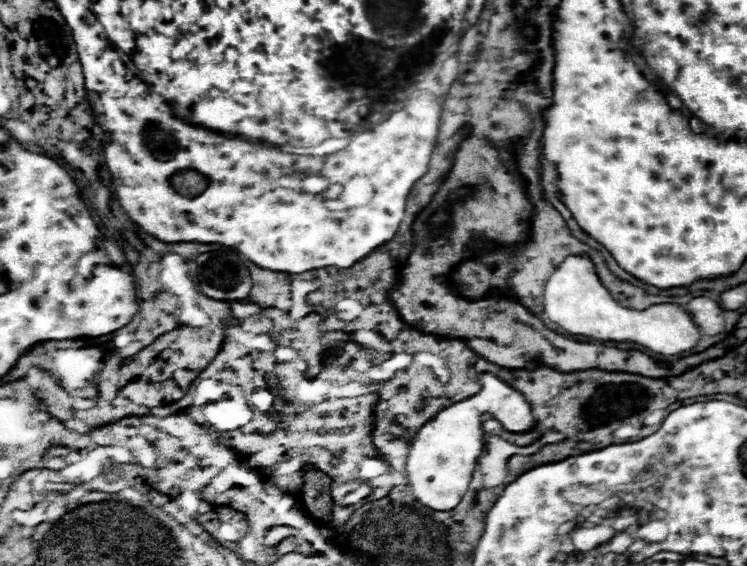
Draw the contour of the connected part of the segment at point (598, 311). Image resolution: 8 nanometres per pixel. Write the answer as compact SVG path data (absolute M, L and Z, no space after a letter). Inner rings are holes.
M585 254L567 256L553 272L545 286L543 304L547 304L547 316L559 324L567 334L585 334L595 340L611 342L637 342L657 354L681 354L695 344L681 344L681 332L699 332L693 320L679 320L677 304L655 304L647 310L629 310L615 302L609 290L603 286L595 272L595 264Z

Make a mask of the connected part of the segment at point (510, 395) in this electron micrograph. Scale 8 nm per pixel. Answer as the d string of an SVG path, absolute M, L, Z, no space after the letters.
M479 374L479 382L483 386L479 394L441 410L411 440L411 452L407 460L407 478L411 492L421 504L433 510L453 510L463 498L471 482L475 462L484 447L485 414L499 420L511 432L527 432L535 424L531 406L525 402L523 394L517 394L515 388L509 388L509 384L501 382L493 374Z

